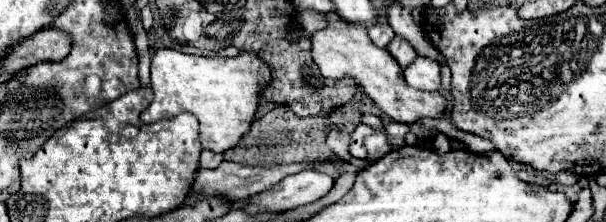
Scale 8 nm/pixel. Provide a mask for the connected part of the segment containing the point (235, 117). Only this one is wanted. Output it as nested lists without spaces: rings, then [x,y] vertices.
[[[163,48],[151,60],[153,102],[141,114],[143,124],[155,124],[165,118],[175,118],[181,112],[191,112],[201,124],[201,144],[205,150],[225,152],[243,140],[251,130],[263,84],[271,80],[271,70],[253,52],[239,52],[233,58],[193,56],[179,50]]]

